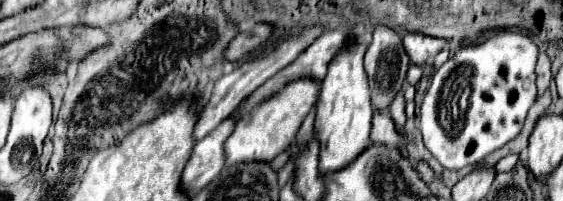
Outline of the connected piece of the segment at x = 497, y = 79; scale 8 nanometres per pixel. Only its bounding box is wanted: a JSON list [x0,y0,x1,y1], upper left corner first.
[420,33,538,171]

